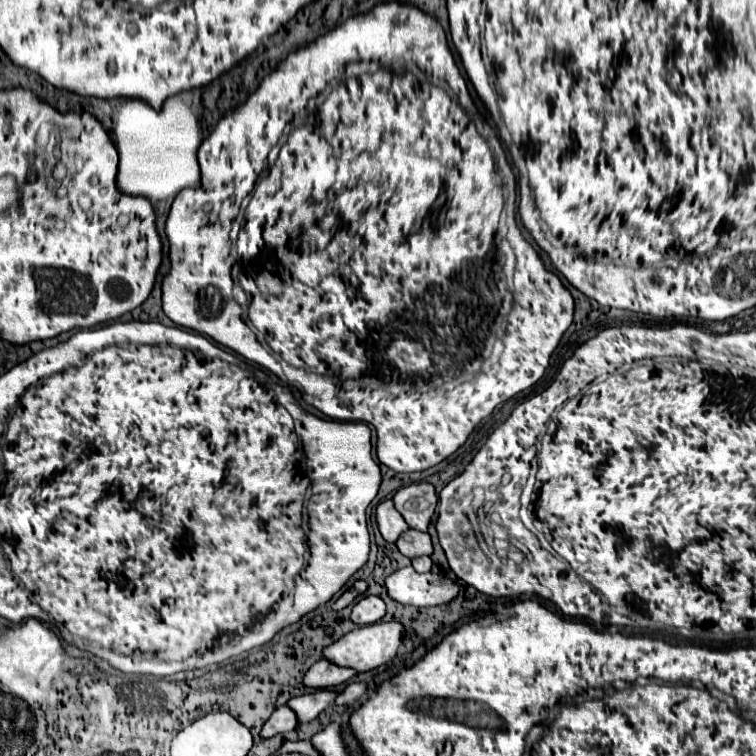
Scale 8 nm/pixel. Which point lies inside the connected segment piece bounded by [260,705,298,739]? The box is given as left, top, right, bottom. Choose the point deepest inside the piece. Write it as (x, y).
(282, 720)

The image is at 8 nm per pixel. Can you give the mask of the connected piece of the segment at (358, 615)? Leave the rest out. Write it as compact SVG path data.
M364 595L352 607L350 619L354 623L358 623L358 625L370 625L370 623L380 621L384 617L384 613L386 613L386 607L384 607L384 601L380 597L376 597L376 595Z

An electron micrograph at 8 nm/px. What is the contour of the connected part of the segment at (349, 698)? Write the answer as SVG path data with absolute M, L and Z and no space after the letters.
M350 683L350 685L346 685L346 687L336 695L334 703L336 703L336 705L346 705L346 707L350 707L350 705L354 705L354 701L358 701L358 699L364 695L364 691L366 691L366 685L364 685L364 683Z

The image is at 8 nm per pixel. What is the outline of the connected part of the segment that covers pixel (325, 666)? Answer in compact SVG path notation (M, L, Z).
M320 659L318 663L314 663L302 683L306 687L314 687L314 689L332 689L332 687L340 687L344 685L348 679L352 679L356 675L354 669L346 669L346 667L336 667L334 663Z

